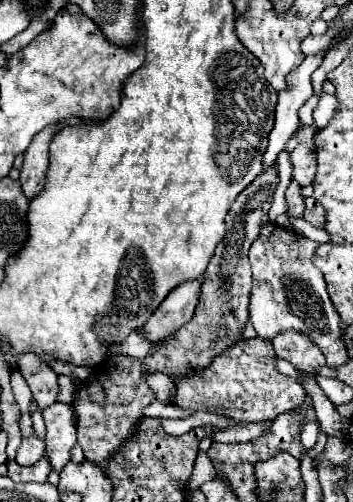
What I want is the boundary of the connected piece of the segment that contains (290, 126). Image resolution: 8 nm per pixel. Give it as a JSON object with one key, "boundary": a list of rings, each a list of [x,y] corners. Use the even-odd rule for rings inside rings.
{"boundary":[[[307,55],[305,61],[287,75],[287,91],[279,91],[275,109],[275,125],[269,135],[269,147],[263,155],[263,165],[271,167],[277,161],[279,151],[285,149],[287,139],[299,125],[299,107],[313,95],[311,73],[321,65],[325,55]]]}

